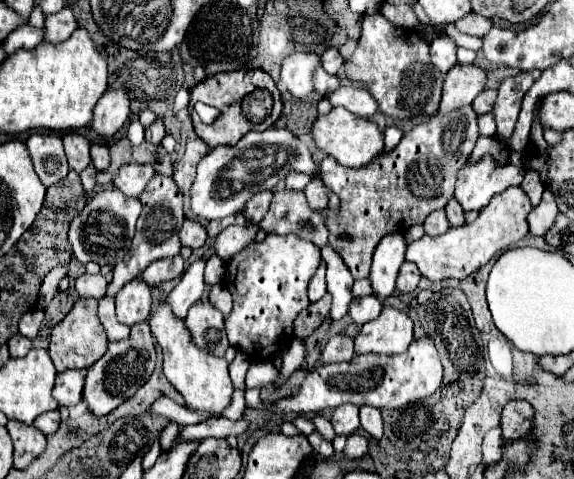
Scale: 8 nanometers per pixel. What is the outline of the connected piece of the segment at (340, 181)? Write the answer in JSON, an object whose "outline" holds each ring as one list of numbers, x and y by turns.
{"outline":[[464,106,452,114,446,116,432,116,428,122,422,122,414,126,410,132,406,132,400,140,400,144,392,152,382,152,370,166,362,168,346,168,338,164,334,158,326,156,320,164,322,180,324,184,340,198,342,208,340,216,334,216,330,210,324,210,328,214,328,226,330,226,330,246,344,258,346,266,350,268,354,278,368,278,370,272,370,262,372,262,372,252,378,246,378,242,386,234,394,234,396,230,406,230,412,224,422,224,424,218,446,206,446,202,454,196,454,182,456,182,456,172,466,164,470,158,476,140,478,140,478,116,474,114,472,106]]}

